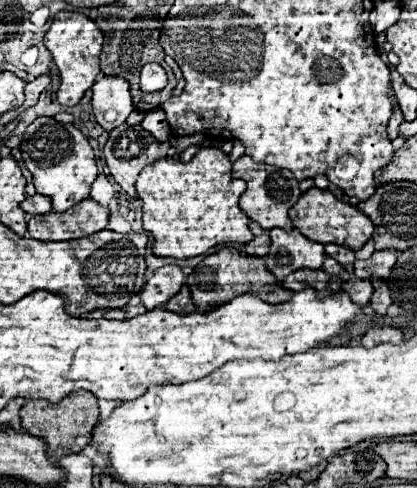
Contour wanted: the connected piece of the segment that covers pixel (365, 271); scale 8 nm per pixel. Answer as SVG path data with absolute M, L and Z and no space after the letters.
M376 250L368 260L354 262L354 274L358 278L382 278L390 276L392 266L396 264L396 250Z

